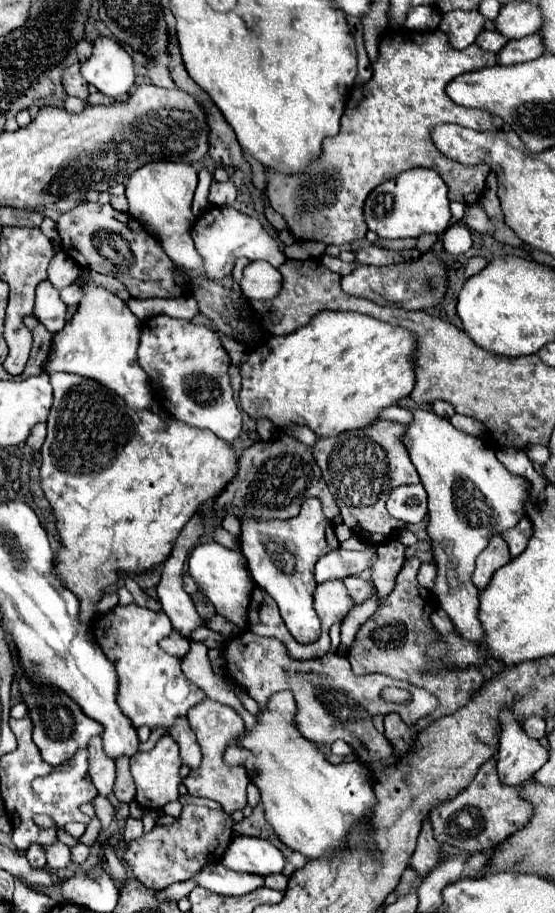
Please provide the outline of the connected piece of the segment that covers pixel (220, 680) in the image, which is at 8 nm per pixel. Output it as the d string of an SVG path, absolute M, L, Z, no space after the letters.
M192 643L188 655L182 659L182 669L186 677L198 685L210 699L216 699L218 703L230 705L238 711L238 715L246 723L246 731L252 731L258 725L258 717L246 711L246 707L240 703L234 687L226 677L220 677L212 671L210 659L208 659L208 649L202 643Z

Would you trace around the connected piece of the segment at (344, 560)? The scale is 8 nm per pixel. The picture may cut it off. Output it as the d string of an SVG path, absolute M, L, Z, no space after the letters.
M368 547L364 551L344 551L344 549L334 549L326 553L314 569L316 583L326 583L332 579L346 579L350 575L358 575L364 569L368 569L376 561L376 549Z

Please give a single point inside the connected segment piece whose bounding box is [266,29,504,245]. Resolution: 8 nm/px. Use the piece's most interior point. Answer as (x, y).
(387, 125)

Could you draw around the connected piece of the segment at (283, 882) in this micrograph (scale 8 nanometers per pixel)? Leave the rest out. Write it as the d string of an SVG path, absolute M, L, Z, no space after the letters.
M278 873L278 875L274 875L274 877L266 877L264 881L266 881L264 885L266 885L268 889L276 889L276 891L286 891L286 887L288 887L288 877L282 875L282 873Z

